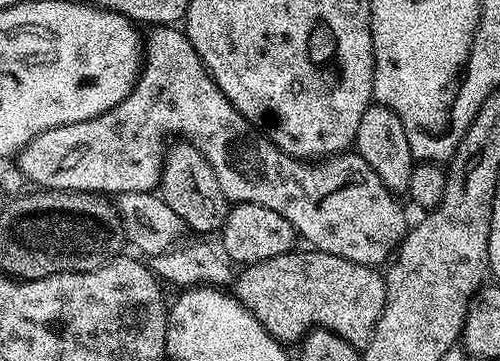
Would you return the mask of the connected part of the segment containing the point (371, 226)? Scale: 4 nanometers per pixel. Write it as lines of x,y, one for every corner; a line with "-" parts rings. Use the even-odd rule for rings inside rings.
168,24
152,25
150,30
151,35
145,38
145,57
141,62
139,78
125,100
101,116
49,128
34,138
24,150
19,151
17,163
28,183
36,182
36,187
45,190
82,190
100,196
154,191
163,171
163,137
175,134
171,136
182,136
190,140
205,155
217,172
227,199
232,203
261,204
265,208
273,208
273,212
281,212
281,216
293,224
296,235
302,241
303,238
307,241
304,243
308,247
376,268
382,267
398,251
409,229
407,214
402,204
395,199
398,198
396,191
385,185
381,176
369,168
359,153
344,152
316,164
286,154
248,118
241,116
237,108
233,108
225,92
221,92
221,88
217,88
211,79
211,73
197,56
193,44
182,29

